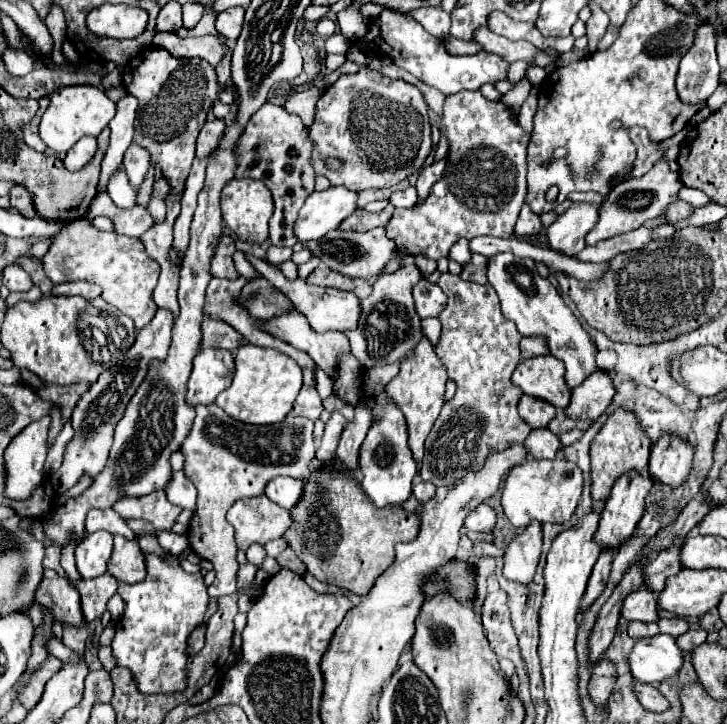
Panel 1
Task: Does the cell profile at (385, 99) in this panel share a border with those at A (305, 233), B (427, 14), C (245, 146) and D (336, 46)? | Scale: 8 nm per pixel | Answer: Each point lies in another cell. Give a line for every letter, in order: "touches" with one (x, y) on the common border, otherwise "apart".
A: touches (345, 187)
B: apart
C: touches (311, 151)
D: apart

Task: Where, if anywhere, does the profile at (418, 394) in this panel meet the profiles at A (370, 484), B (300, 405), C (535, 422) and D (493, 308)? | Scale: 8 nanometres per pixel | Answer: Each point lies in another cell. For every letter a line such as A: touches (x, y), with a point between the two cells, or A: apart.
A: touches (406, 425)
B: apart
C: apart
D: touches (430, 432)

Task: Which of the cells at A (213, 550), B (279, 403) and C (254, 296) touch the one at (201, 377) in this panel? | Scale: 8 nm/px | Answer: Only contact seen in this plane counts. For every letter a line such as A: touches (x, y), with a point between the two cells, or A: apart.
A: touches (204, 405)
B: touches (232, 379)
C: apart

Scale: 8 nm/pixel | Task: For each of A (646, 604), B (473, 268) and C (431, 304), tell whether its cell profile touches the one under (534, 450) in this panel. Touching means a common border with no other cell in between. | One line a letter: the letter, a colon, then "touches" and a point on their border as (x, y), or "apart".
A: apart
B: apart
C: apart

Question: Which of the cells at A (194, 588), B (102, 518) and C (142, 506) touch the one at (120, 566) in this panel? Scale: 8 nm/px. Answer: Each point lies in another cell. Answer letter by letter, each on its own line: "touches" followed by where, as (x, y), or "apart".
A: touches (139, 581)
B: touches (124, 537)
C: apart

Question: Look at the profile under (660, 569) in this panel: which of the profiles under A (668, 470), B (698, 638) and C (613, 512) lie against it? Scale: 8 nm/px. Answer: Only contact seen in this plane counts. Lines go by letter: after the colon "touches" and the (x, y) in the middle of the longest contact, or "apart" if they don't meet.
A: apart
B: apart
C: apart

